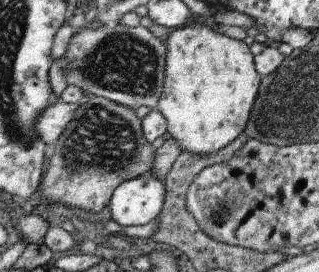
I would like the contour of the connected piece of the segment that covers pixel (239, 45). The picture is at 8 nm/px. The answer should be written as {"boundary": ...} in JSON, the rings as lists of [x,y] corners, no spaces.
{"boundary":[[[194,23],[176,28],[166,40],[166,76],[164,89],[156,110],[166,120],[167,136],[172,136],[180,144],[181,152],[197,156],[217,153],[233,142],[246,130],[252,106],[261,86],[261,76],[254,68],[254,58],[246,42],[234,40],[220,31],[222,26],[212,28],[202,23]]]}

